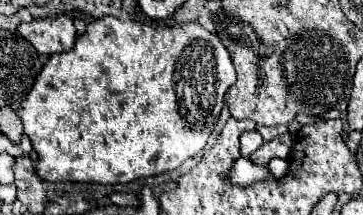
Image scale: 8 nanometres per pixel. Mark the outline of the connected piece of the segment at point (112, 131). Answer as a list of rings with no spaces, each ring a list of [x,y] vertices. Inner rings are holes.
[[[104,17],[104,19],[94,19],[88,23],[88,29],[84,35],[76,39],[76,47],[72,51],[56,53],[50,55],[50,59],[44,63],[40,75],[36,77],[36,83],[28,97],[24,99],[18,117],[24,125],[24,133],[32,141],[32,149],[38,153],[38,163],[36,163],[36,173],[44,181],[76,181],[76,183],[104,183],[104,185],[114,185],[114,183],[130,183],[134,179],[142,177],[152,177],[160,175],[166,171],[172,171],[180,167],[186,159],[194,157],[198,151],[204,149],[212,127],[222,111],[224,105],[224,95],[230,89],[230,85],[236,81],[236,71],[234,63],[230,59],[228,49],[220,43],[216,35],[206,31],[200,25],[188,25],[188,23],[178,23],[174,27],[170,25],[160,25],[152,27],[148,23],[138,23],[138,21],[122,21],[116,17]]]

